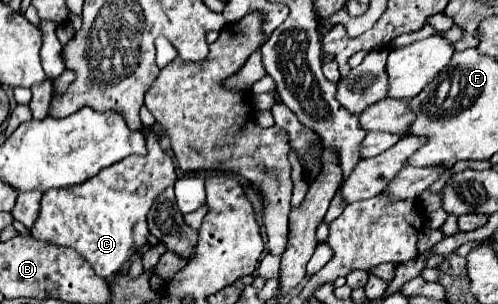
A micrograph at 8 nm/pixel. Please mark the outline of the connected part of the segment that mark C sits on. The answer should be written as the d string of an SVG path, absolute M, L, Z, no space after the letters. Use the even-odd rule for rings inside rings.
M148 129L148 153L144 157L124 157L116 165L102 169L82 185L66 189L48 189L42 195L42 209L32 227L32 237L76 249L90 267L110 281L122 265L146 243L150 231L146 215L152 201L176 183L176 171L170 155L160 147L156 135Z

